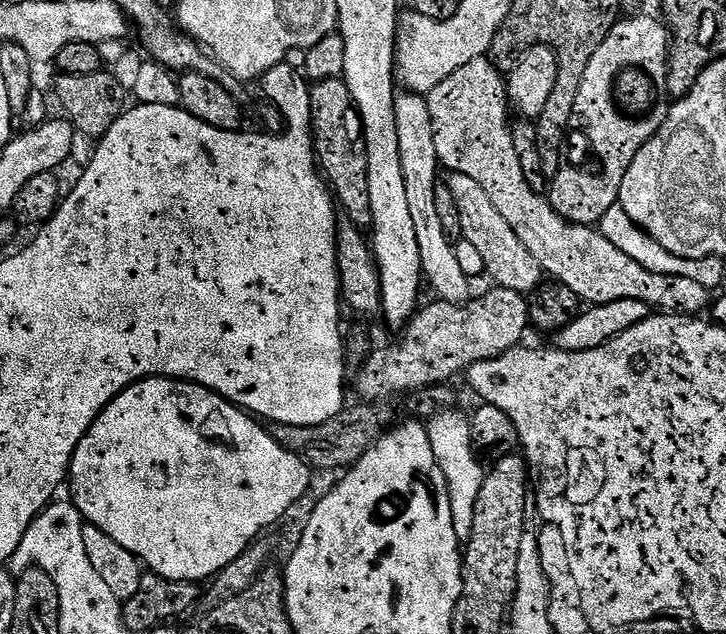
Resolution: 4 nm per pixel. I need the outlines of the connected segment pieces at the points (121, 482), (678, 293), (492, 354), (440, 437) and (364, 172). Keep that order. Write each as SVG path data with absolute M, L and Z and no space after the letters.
M149 376L146 380L140 380L137 384L131 384L125 392L119 392L102 410L102 414L92 424L92 429L82 438L82 442L78 442L78 446L72 455L72 466L70 469L70 485L72 484L71 499L74 501L76 508L84 517L87 523L93 524L98 530L102 530L102 534L110 534L110 538L114 538L114 542L118 542L118 546L126 546L126 550L130 550L130 554L134 554L136 559L149 573L161 576L167 580L191 580L193 582L208 582L219 574L226 566L230 566L230 562L234 562L234 558L238 558L238 554L242 554L267 530L271 524L276 524L280 520L280 516L284 516L304 495L308 492L308 487L312 484L313 469L309 468L308 463L302 458L298 458L290 450L283 448L277 440L272 437L271 431L259 419L253 418L242 408L237 408L228 400L223 400L217 392L211 392L208 388L203 388L200 384L191 384L188 380L170 380L167 376Z
M491 59L466 62L462 70L454 70L446 82L434 86L434 90L427 93L430 122L434 126L434 150L438 150L441 165L449 173L466 174L466 178L474 178L490 202L510 222L510 230L518 234L518 239L530 254L539 262L541 269L548 272L557 284L570 286L574 294L580 296L585 305L618 302L622 298L634 298L634 302L646 302L649 309L659 310L664 314L700 314L709 307L709 289L702 286L702 282L694 282L694 278L678 278L674 274L654 274L646 270L646 266L638 266L634 258L622 254L614 242L610 242L595 227L587 224L571 224L554 211L551 204L543 195L537 194L526 182L526 174L522 174L522 162L518 162L518 150L512 141L510 127L510 105L508 103L508 89L501 69Z
M499 286L490 287L485 296L477 295L466 304L455 304L445 300L433 299L433 304L425 303L416 315L408 321L408 327L403 329L400 344L392 344L389 348L369 351L367 360L359 365L356 376L356 392L361 401L380 402L387 396L396 396L399 392L416 392L419 388L432 388L448 382L451 376L467 373L474 362L486 362L509 352L521 343L520 340L530 332L528 318L528 296L523 292L515 292Z
M440 410L437 416L426 420L430 446L434 449L434 458L438 458L438 466L442 466L442 474L446 474L446 486L450 494L450 514L454 518L454 534L462 542L470 538L470 530L474 530L474 506L478 502L478 494L482 491L485 465L475 448L472 447L470 419L460 412Z
M343 78L317 80L310 88L310 106L312 107L312 143L319 167L346 219L354 222L361 230L367 229L372 223L370 174L364 127L354 98Z

